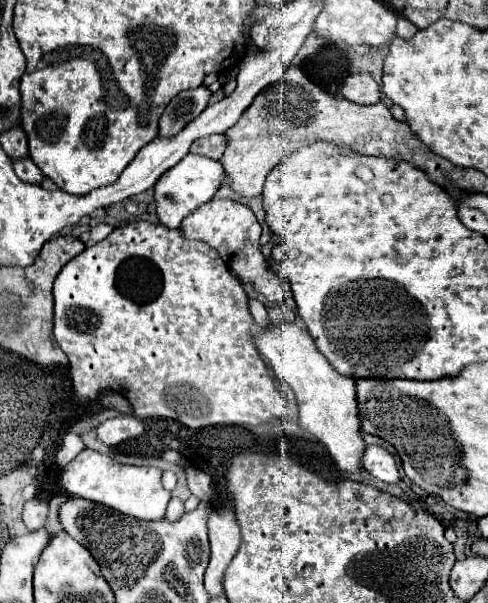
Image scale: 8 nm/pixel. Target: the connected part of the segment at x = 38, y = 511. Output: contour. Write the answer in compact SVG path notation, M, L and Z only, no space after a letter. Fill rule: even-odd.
M31 499L25 503L25 509L23 509L23 523L35 531L35 529L41 529L45 525L45 517L47 517L47 501L45 499Z

